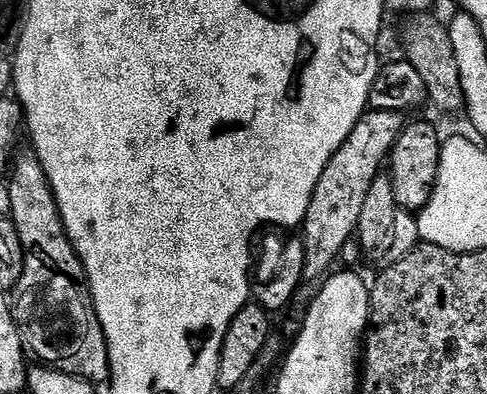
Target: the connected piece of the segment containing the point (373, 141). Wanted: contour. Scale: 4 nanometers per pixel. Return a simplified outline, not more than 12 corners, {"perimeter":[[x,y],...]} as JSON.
{"perimeter":[[367,110],[300,228],[303,280],[325,280],[403,126]]}

